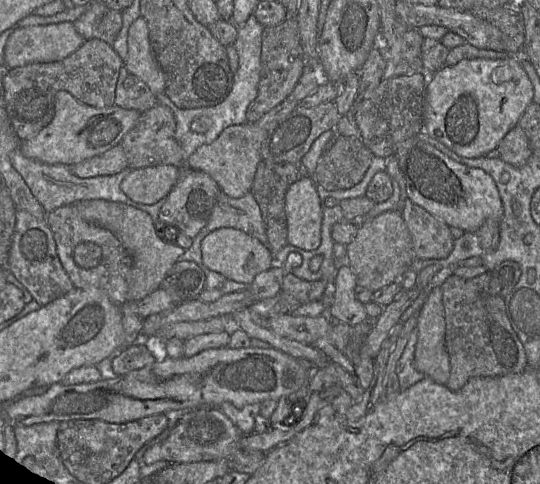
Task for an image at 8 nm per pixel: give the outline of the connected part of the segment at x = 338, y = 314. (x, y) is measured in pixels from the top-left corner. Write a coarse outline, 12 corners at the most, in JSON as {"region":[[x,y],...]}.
{"region":[[349,265],[338,269],[326,315],[357,326],[369,316],[355,295],[356,276]]}

